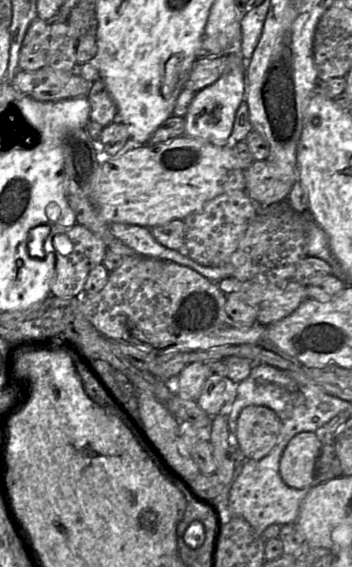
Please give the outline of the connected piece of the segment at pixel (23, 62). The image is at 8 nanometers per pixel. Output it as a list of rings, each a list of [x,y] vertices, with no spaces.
[[[36,17],[29,25],[19,53],[19,69],[36,71],[47,65],[48,22]]]

